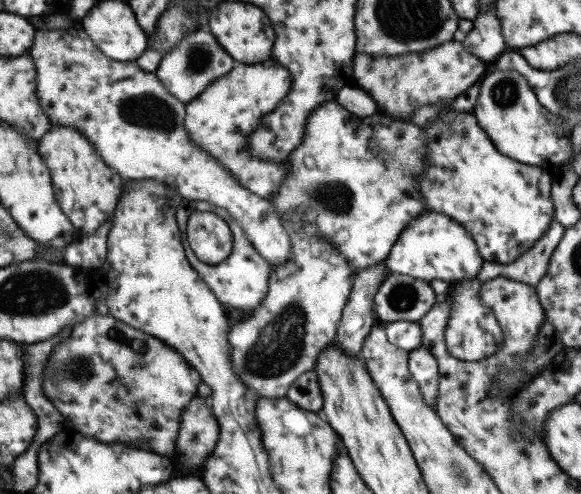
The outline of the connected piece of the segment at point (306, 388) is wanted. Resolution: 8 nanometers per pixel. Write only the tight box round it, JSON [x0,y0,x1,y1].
[287,371,324,412]

